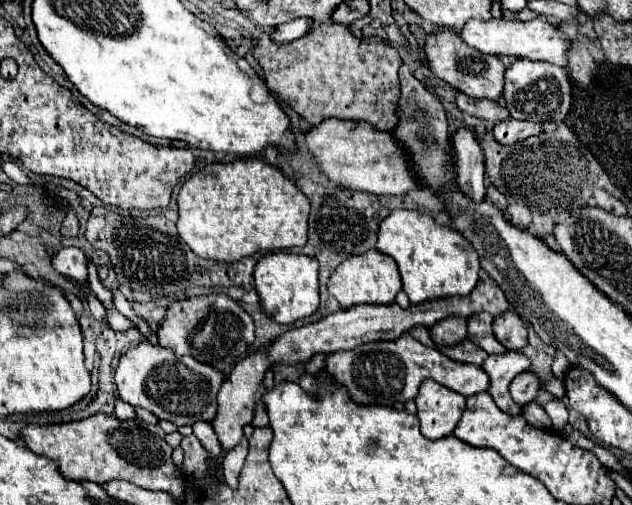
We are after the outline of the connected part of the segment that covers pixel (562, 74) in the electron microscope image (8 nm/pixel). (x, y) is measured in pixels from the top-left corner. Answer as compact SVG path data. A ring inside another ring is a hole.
M518 58L506 70L506 108L516 120L532 122L560 122L566 118L572 104L572 86L568 82L566 68L560 68L550 62L532 62L528 58Z

